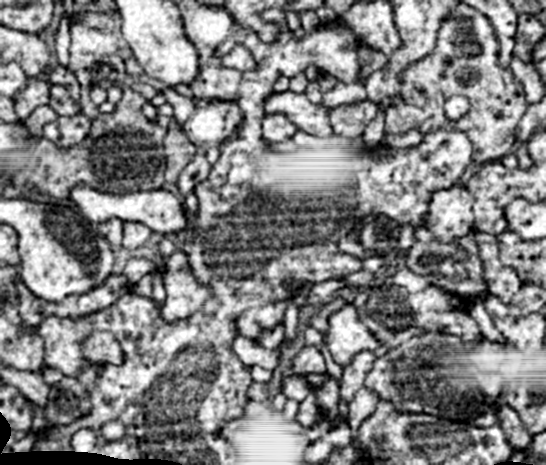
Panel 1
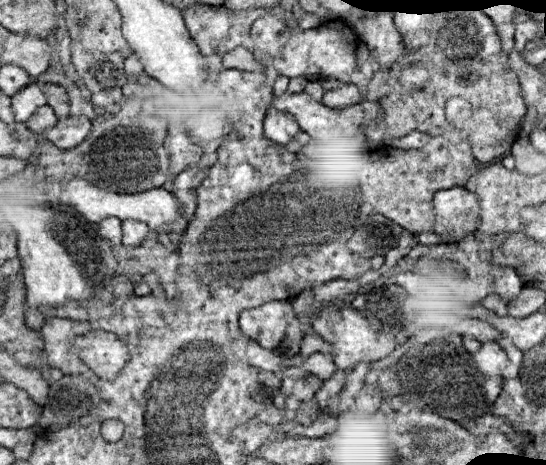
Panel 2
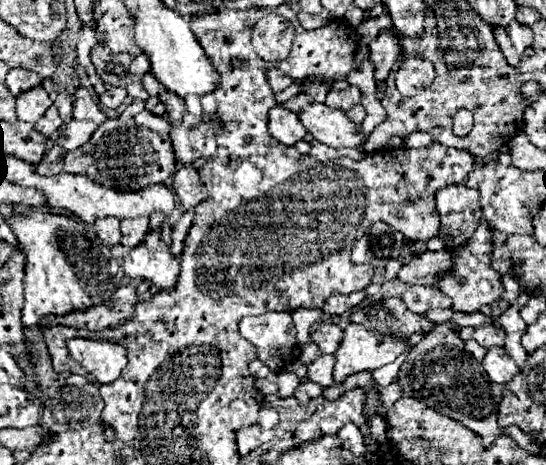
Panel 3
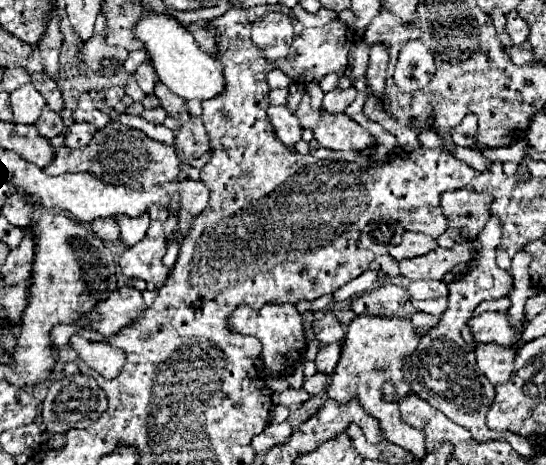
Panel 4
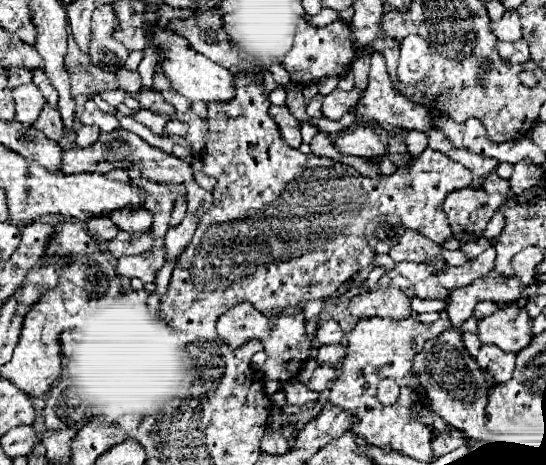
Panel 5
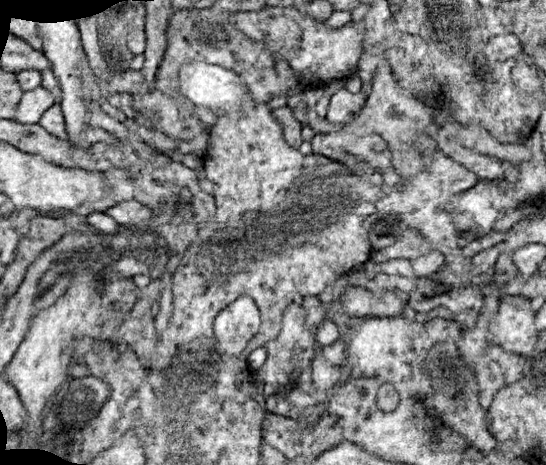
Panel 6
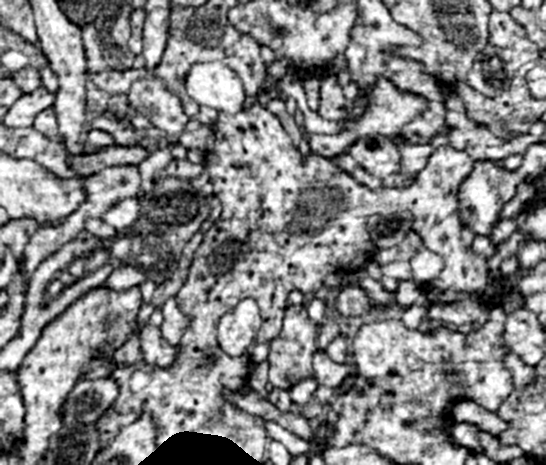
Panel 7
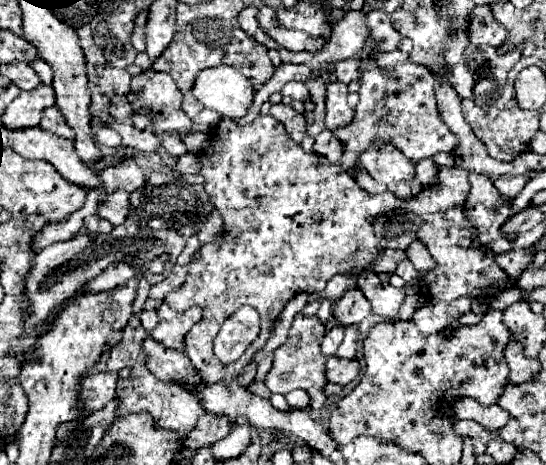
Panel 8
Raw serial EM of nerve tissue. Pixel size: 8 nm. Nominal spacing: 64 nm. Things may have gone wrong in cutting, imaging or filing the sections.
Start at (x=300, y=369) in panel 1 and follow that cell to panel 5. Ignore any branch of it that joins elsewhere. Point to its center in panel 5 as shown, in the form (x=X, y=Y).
(x=331, y=355)

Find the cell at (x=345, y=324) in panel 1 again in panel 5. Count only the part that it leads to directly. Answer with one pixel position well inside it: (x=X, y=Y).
(x=378, y=348)

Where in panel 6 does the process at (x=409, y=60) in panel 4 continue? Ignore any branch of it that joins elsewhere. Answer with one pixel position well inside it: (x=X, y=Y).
(x=380, y=34)

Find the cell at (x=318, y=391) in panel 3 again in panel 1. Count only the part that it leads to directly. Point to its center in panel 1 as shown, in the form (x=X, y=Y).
(x=296, y=387)

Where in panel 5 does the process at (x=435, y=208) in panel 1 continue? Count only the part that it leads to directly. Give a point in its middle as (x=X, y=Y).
(x=469, y=209)

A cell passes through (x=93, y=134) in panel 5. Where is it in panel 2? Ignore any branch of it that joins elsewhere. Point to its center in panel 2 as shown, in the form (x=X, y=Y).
(x=67, y=134)

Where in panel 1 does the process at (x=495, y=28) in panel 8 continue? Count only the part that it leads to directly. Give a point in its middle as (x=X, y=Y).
(x=530, y=31)

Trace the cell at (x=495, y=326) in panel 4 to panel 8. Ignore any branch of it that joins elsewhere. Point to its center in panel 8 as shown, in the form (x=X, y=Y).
(x=532, y=330)

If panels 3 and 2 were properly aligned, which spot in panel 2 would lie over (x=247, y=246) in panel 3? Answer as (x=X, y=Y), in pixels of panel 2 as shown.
(x=243, y=241)

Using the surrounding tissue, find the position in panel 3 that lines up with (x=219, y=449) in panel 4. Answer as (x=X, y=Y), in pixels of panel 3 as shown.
(x=209, y=451)

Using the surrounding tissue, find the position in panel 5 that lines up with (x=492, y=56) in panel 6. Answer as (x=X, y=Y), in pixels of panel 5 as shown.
(x=498, y=60)

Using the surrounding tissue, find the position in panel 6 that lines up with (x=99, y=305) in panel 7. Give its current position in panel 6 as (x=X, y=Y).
(x=93, y=297)

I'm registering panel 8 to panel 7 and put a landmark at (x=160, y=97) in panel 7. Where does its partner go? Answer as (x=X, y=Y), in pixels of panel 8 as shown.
(x=160, y=96)

